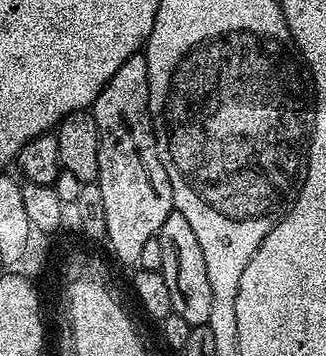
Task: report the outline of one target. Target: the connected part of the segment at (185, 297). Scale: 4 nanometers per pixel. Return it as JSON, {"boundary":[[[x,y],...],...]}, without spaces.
{"boundary":[[[173,210],[165,218],[158,236],[161,241],[161,265],[169,298],[173,300],[173,314],[185,317],[190,327],[206,327],[213,306],[213,289],[209,289],[209,272],[205,269],[205,256],[189,221]]]}

